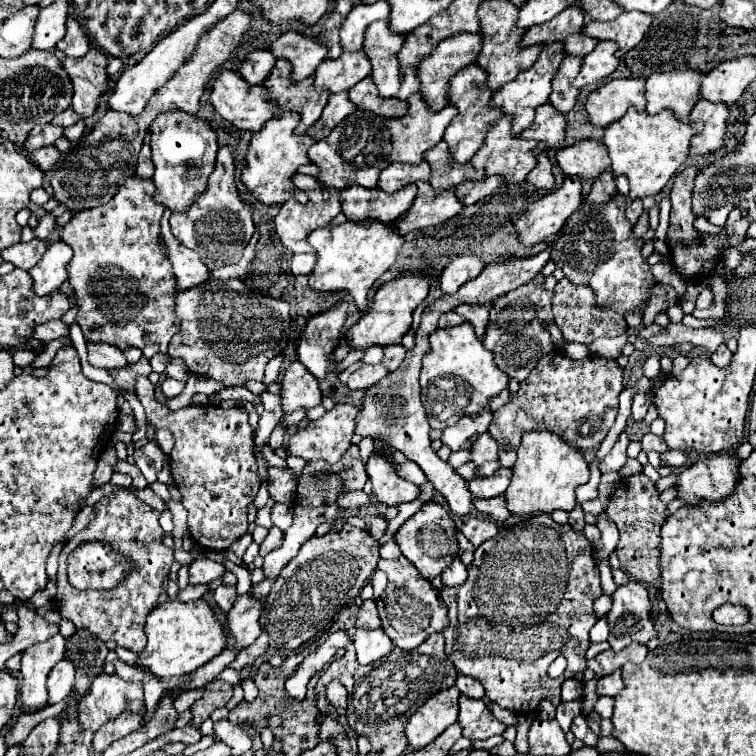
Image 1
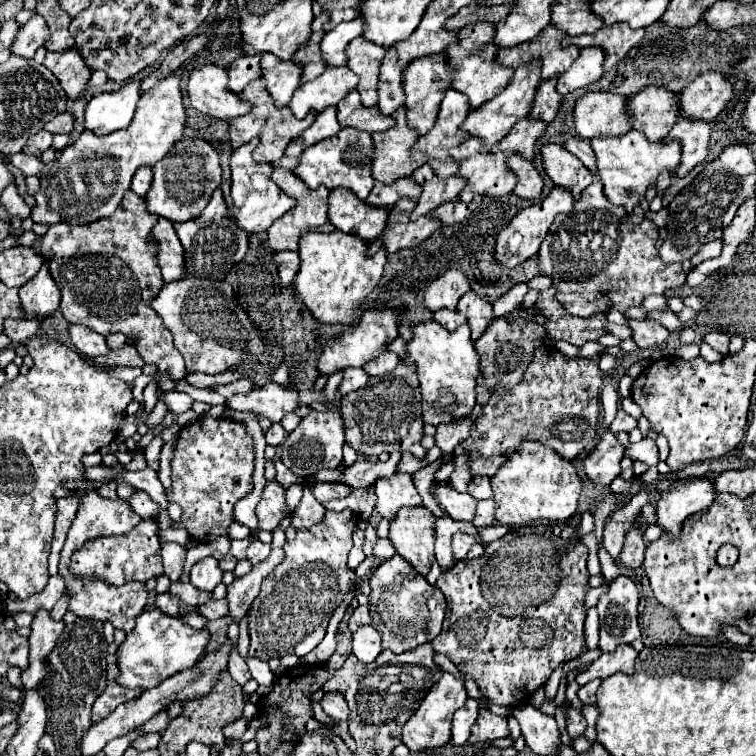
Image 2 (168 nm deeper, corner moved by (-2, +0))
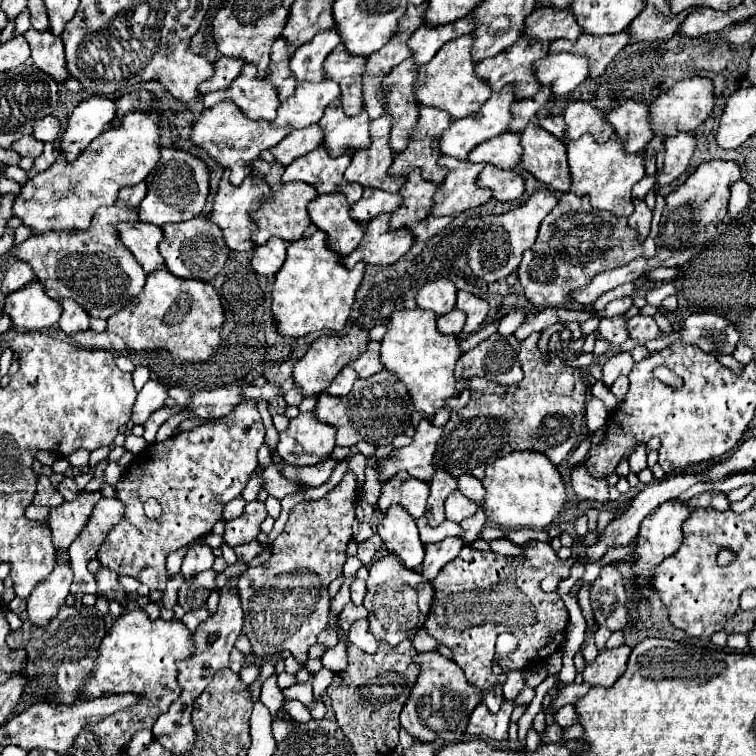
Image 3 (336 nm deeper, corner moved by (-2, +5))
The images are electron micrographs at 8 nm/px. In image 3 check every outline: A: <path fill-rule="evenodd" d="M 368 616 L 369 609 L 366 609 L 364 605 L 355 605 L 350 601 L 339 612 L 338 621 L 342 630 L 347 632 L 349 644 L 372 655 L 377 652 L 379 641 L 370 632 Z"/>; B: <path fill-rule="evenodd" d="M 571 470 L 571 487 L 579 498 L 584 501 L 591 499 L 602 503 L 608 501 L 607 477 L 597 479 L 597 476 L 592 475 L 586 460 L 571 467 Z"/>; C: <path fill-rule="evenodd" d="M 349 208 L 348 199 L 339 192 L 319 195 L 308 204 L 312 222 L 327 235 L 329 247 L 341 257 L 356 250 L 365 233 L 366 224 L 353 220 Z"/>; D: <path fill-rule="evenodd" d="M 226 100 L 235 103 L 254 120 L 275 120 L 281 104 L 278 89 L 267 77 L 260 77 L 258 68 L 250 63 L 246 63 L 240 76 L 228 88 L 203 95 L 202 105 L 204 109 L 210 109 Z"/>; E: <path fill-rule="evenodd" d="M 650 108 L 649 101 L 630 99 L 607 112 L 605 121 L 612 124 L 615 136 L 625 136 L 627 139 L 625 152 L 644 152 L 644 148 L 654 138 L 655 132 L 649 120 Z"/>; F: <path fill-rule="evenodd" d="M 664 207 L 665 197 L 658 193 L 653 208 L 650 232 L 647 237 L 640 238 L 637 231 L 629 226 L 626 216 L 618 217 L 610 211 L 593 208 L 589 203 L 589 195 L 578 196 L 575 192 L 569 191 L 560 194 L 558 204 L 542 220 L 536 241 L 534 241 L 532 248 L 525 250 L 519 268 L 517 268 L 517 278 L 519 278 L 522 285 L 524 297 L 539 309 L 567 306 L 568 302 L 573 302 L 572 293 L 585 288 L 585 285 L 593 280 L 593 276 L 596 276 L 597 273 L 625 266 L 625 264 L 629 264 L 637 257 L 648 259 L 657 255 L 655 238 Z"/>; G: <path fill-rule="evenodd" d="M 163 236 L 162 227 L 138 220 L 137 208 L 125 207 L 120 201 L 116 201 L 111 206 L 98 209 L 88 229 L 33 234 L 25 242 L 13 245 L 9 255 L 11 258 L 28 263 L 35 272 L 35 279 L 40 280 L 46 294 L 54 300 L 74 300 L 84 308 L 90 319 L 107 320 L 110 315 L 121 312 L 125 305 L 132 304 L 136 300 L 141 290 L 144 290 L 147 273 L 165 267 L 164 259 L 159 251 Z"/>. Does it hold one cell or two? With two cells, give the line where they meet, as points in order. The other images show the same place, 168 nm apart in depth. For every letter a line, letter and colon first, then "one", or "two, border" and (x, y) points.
A: two, border (367, 619), (357, 619), (349, 627), (347, 633)
B: one
C: one
D: one
E: one
F: one
G: two, border (137, 220), (122, 222), (117, 227), (117, 232), (119, 240), (146, 273)

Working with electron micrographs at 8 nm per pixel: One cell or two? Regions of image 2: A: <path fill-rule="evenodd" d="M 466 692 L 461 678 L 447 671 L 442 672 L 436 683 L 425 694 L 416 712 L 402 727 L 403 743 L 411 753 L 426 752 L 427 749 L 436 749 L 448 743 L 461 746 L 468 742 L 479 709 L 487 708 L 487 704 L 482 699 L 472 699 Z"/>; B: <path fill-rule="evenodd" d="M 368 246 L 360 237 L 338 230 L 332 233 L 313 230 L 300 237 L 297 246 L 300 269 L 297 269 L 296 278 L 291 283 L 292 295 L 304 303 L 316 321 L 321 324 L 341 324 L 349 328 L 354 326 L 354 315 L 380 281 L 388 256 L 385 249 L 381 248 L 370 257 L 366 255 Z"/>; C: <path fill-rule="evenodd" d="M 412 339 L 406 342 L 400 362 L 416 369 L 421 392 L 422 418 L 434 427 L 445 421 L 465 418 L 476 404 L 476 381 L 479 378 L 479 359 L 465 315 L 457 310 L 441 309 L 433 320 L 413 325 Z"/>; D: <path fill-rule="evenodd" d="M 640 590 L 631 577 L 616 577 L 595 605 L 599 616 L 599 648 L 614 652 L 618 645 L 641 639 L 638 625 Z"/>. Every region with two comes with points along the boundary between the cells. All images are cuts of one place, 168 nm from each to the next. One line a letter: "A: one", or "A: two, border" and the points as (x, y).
A: two, border (468, 696), (452, 716), (449, 742)
B: one
C: two, border (433, 320), (448, 330), (453, 330), (461, 324), (466, 324)
D: one

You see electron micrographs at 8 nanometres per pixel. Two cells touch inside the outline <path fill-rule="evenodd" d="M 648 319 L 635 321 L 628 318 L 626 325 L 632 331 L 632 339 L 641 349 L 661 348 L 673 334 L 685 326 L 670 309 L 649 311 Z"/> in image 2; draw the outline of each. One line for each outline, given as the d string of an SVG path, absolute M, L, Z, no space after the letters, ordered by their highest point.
M670 309L649 311L647 318L650 318L658 323L660 323L665 329L667 328L671 334L677 334L679 330L685 326L677 317L676 313L672 312Z
M628 318L626 325L632 331L632 339L641 349L661 348L673 334L664 328L660 323L648 318L644 321L635 321Z

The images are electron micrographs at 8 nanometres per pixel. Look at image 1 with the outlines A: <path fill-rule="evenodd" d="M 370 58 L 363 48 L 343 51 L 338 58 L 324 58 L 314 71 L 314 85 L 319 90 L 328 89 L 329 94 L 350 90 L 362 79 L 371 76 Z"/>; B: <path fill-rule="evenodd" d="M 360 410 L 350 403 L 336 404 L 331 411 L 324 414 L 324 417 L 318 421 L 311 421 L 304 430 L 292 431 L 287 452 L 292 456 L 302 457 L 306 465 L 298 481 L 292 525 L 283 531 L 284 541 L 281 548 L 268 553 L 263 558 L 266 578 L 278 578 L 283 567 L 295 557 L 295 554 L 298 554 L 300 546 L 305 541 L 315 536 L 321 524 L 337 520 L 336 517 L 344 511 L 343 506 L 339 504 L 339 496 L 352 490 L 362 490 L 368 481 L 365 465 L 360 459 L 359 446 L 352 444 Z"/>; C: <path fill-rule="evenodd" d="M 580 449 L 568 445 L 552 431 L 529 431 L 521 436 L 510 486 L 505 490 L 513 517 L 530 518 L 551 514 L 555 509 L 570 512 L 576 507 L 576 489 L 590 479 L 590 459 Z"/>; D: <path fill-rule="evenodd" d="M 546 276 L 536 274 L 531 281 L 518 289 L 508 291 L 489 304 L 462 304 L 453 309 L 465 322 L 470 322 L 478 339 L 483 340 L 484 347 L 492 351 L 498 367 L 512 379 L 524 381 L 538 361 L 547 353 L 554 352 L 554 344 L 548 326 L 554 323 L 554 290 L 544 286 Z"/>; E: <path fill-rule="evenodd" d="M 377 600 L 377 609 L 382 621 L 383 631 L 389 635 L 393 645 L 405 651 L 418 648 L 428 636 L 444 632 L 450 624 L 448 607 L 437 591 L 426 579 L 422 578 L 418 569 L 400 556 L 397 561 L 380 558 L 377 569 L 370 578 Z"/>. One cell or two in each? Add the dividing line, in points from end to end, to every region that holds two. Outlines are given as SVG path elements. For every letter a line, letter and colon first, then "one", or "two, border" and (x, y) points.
A: one
B: two, border (353, 444), (336, 461), (315, 459), (306, 463)
C: one
D: two, border (490, 305), (488, 323), (483, 340)
E: two, border (377, 567), (387, 576), (387, 584), (377, 599)

